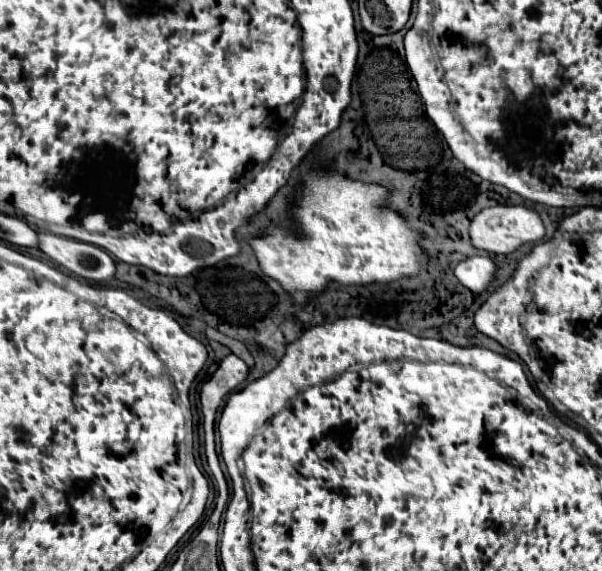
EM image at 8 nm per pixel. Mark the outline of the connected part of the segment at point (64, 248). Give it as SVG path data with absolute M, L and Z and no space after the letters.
M41 232L39 248L57 264L85 280L103 282L115 276L115 264L109 260L109 254L99 246Z

